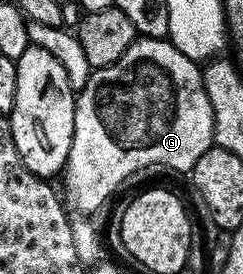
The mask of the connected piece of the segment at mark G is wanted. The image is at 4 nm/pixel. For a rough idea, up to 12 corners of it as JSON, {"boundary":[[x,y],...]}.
{"boundary":[[138,37],[76,92],[64,202],[92,216],[214,146],[202,68]]}

